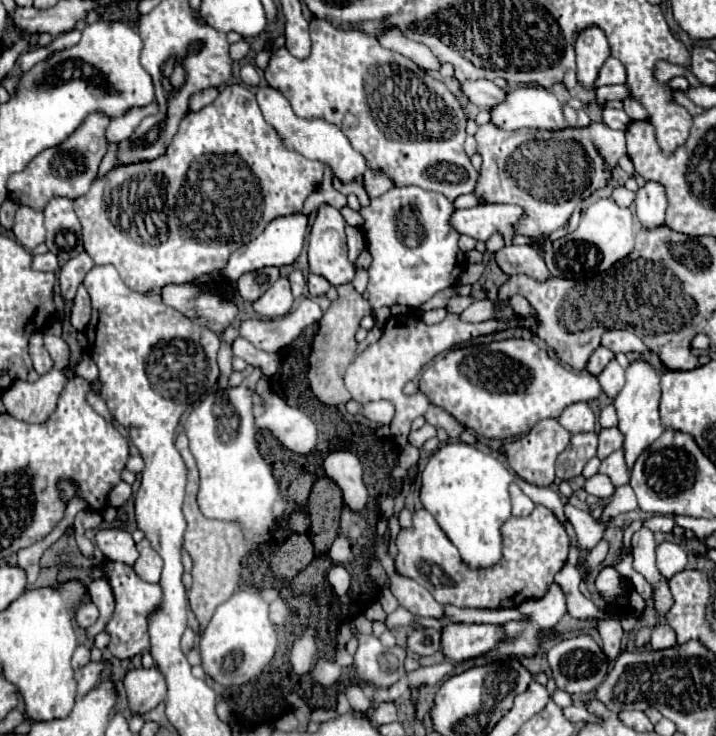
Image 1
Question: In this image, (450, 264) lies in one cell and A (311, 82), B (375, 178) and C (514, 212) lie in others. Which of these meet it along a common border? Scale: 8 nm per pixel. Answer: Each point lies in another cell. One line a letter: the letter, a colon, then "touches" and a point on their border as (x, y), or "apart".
A: touches (425, 189)
B: touches (384, 193)
C: touches (452, 225)

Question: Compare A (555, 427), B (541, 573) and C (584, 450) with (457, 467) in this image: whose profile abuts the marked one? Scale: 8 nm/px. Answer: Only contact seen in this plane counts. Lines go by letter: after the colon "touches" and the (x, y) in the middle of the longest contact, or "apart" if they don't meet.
A: touches (508, 467)
B: touches (456, 546)
C: apart

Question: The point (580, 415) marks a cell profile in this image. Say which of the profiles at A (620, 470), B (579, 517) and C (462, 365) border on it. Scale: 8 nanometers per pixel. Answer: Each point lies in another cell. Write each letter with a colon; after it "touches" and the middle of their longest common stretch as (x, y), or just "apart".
A: apart
B: apart
C: touches (571, 404)

